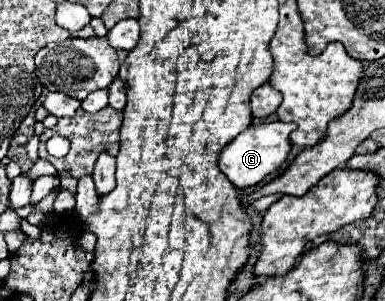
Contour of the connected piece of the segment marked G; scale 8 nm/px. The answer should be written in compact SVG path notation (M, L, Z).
M281 120L247 126L241 134L237 134L219 152L219 168L221 168L221 172L237 188L255 186L257 182L261 182L267 174L277 170L287 160L287 154L291 150L291 142L289 142L291 130L295 130L295 122L281 122Z

